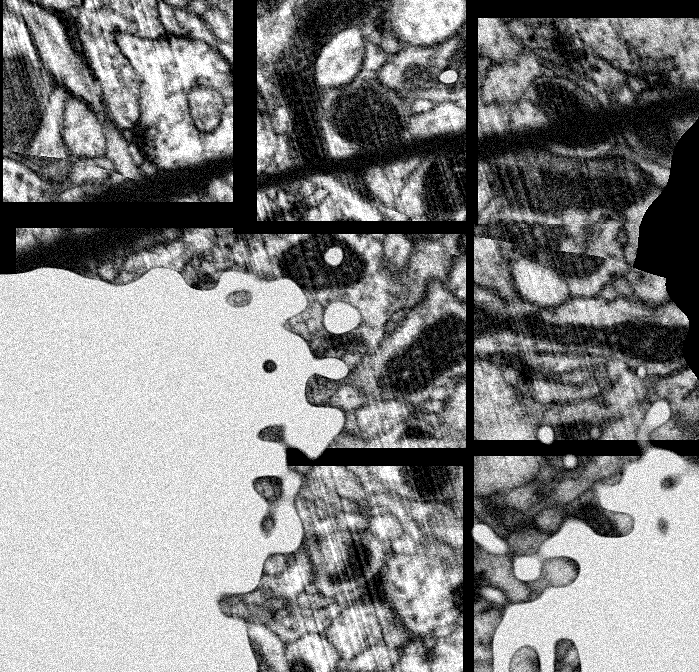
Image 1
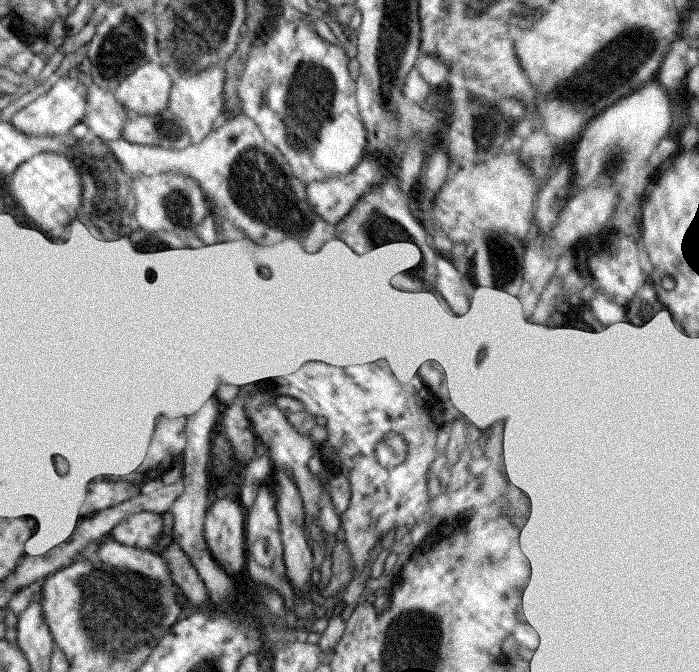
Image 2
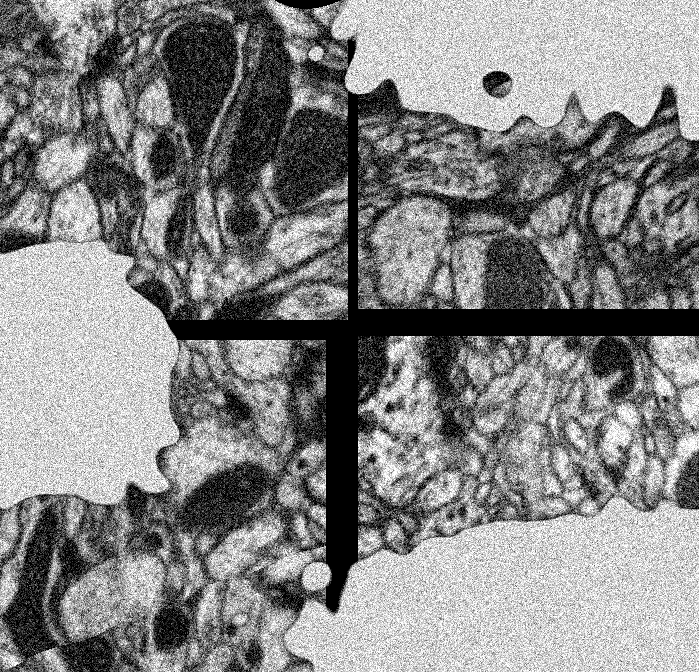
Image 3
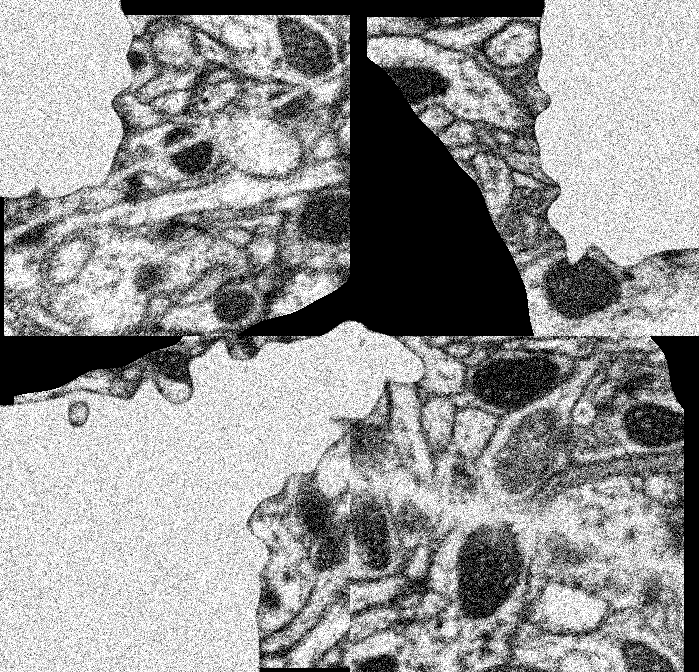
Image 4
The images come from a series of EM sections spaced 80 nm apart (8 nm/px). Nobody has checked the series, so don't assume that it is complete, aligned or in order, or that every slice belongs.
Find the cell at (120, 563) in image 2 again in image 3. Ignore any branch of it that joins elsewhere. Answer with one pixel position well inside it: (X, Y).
(562, 257)

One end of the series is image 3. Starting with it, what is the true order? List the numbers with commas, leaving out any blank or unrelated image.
3, 1, 2, 4

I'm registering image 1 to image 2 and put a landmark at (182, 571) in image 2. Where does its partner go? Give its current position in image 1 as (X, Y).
(100, 182)

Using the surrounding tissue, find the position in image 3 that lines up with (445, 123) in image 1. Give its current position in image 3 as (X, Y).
(159, 230)

